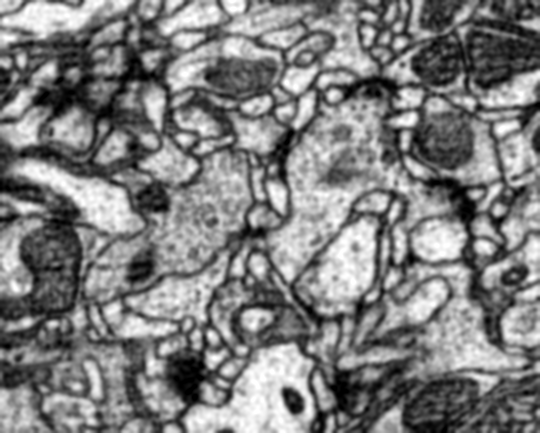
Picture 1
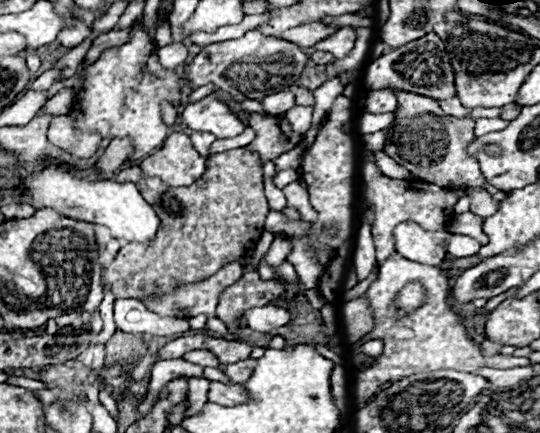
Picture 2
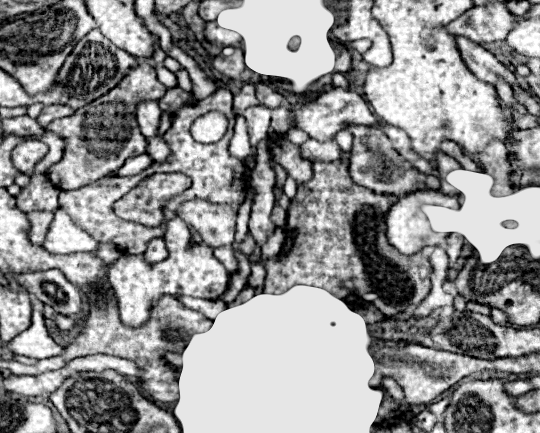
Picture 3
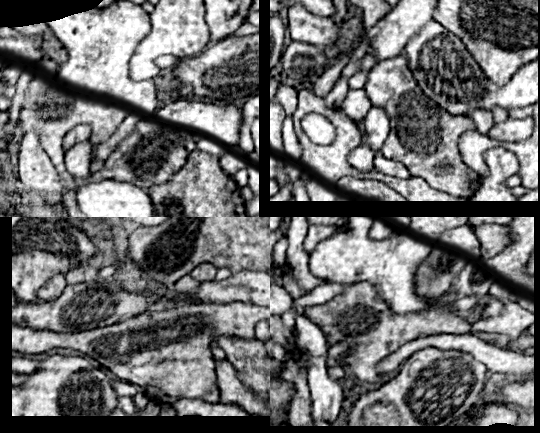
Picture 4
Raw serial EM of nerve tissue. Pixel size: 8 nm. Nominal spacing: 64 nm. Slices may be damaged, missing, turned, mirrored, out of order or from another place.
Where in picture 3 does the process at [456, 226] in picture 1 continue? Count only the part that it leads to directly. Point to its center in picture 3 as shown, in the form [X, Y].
[108, 252]

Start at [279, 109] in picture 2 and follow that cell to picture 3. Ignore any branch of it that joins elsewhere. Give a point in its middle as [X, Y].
[270, 99]

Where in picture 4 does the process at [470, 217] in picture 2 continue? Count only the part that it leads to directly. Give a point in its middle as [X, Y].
[495, 237]

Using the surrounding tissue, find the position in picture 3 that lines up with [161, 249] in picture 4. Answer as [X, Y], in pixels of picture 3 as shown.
[395, 279]

